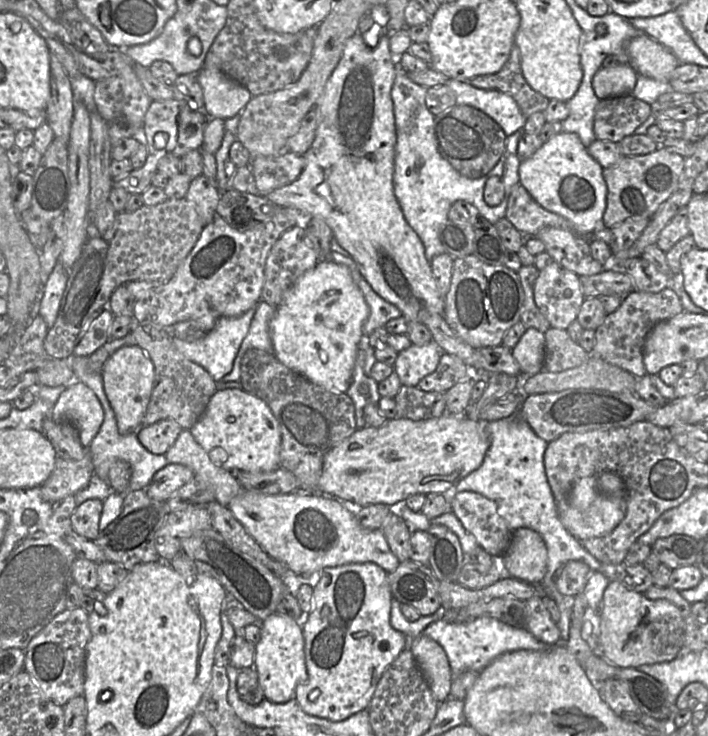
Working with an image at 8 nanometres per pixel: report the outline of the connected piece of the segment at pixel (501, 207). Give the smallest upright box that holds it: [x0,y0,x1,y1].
[391,67,509,260]

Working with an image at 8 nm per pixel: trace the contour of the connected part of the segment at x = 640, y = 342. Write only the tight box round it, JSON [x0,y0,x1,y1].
[591,288,683,378]

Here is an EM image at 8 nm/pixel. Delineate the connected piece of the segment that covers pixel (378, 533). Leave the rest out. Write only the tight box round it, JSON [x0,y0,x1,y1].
[227,490,400,577]

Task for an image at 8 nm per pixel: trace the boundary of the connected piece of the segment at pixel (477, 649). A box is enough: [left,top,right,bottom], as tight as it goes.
[390,597,551,679]

